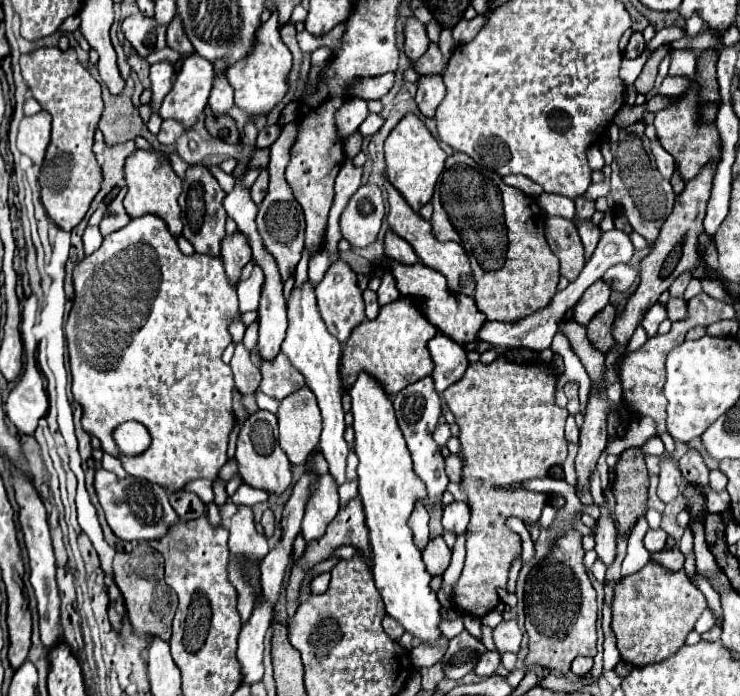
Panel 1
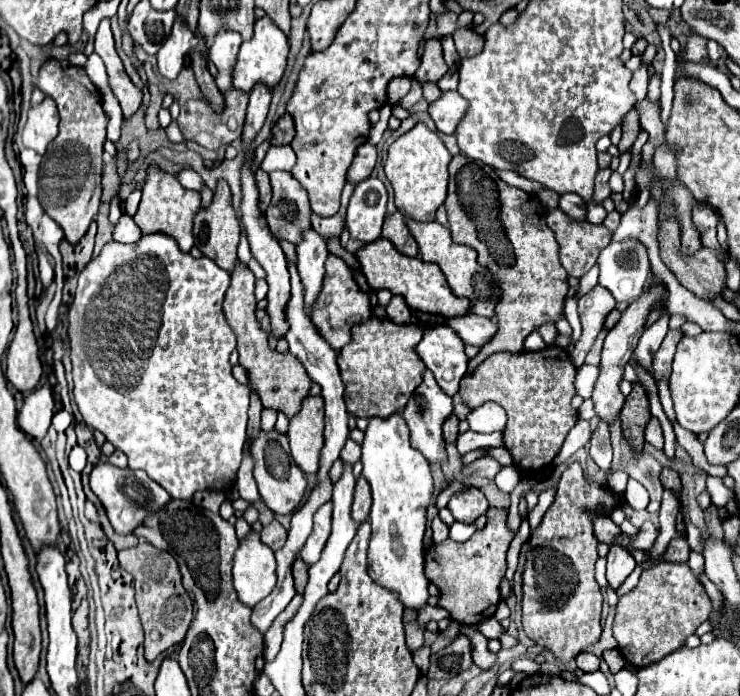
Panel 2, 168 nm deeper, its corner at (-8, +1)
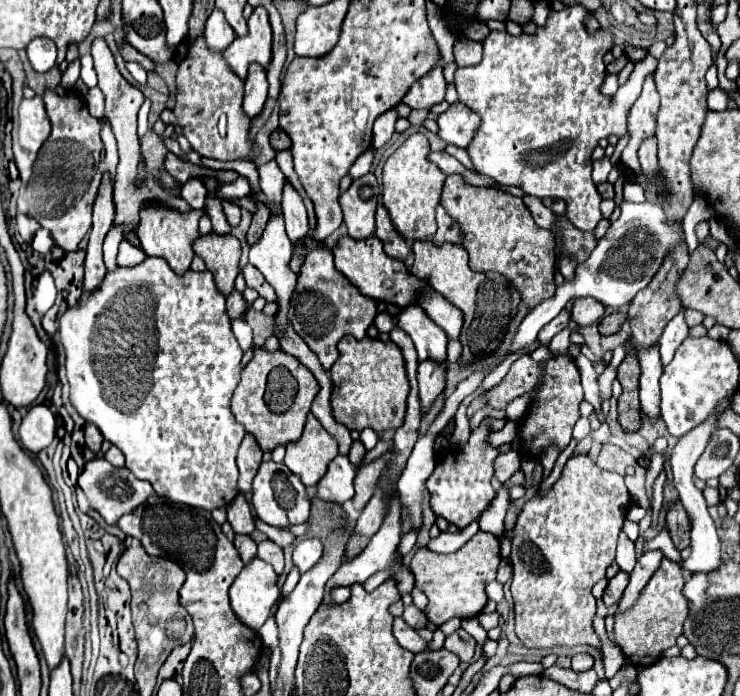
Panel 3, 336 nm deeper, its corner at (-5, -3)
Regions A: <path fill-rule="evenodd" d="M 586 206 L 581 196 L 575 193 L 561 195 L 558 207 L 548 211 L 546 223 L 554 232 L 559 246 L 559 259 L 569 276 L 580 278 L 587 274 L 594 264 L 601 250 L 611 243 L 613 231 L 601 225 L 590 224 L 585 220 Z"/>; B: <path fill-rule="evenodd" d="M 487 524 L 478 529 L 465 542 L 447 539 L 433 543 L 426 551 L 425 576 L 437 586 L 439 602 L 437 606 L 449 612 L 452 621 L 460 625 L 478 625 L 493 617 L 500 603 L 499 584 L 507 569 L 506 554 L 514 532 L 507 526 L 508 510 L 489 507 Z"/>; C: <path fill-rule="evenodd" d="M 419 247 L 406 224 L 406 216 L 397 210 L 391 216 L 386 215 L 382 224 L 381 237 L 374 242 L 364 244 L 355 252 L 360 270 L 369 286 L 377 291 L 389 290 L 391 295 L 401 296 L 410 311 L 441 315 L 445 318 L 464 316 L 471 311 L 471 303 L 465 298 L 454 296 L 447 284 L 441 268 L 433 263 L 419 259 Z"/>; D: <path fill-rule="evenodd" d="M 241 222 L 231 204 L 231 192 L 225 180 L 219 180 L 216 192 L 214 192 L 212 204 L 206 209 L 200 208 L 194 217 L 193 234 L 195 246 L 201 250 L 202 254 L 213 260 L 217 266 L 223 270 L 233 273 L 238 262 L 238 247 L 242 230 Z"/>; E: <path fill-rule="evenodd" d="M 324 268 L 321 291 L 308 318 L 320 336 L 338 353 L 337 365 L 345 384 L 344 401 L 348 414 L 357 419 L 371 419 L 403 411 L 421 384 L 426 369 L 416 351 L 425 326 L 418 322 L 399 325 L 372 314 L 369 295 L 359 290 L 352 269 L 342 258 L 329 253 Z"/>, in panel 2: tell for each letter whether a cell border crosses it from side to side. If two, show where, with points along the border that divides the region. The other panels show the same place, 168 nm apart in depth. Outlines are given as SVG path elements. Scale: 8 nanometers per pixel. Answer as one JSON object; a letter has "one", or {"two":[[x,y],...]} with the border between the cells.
{"A":{"two":[[558,206],[564,213],[574,219],[584,220]]},"B":"one","C":{"two":[[381,237],[384,237],[401,253],[417,257]]},"D":"one","E":{"two":[[373,314],[364,321],[355,323],[350,328],[349,341],[337,352]]}}

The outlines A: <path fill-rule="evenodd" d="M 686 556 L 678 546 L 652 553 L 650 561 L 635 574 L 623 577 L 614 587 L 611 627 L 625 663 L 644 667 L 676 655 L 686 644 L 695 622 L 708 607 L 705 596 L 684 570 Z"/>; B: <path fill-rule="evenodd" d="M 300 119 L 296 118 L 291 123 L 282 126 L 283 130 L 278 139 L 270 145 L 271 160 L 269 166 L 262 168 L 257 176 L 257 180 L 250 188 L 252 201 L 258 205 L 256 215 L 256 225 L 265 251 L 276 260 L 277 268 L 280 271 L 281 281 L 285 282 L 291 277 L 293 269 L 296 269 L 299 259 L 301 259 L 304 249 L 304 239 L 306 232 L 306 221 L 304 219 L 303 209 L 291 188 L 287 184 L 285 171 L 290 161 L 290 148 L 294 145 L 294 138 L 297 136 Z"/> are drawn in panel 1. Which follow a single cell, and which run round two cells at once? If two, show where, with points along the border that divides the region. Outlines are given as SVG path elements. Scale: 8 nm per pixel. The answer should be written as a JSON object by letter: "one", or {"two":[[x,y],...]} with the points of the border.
{"A":{"two":[[650,561],[658,562],[669,570],[683,570]]},"B":{"two":[[266,168],[269,176],[267,189],[259,205]]}}

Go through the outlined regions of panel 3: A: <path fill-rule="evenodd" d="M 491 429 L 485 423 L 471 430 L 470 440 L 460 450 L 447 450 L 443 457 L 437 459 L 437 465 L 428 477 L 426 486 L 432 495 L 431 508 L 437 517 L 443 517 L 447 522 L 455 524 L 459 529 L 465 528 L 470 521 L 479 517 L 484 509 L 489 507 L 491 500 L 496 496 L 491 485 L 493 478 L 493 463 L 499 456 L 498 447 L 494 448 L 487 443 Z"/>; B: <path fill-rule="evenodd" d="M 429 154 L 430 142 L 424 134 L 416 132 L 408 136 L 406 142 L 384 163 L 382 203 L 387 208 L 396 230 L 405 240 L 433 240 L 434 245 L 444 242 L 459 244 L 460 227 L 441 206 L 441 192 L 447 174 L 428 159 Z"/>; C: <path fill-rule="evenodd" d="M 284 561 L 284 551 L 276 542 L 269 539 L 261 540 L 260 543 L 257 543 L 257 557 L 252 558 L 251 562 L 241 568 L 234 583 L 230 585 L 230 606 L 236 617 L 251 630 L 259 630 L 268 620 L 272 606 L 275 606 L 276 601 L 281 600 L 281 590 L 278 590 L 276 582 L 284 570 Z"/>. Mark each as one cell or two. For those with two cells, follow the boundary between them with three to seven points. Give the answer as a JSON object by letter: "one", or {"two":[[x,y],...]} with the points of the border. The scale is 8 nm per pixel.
{"A":"one","B":{"two":[[440,205],[435,211],[436,231],[431,239]]},"C":{"two":[[257,557],[266,561],[278,575]]}}

